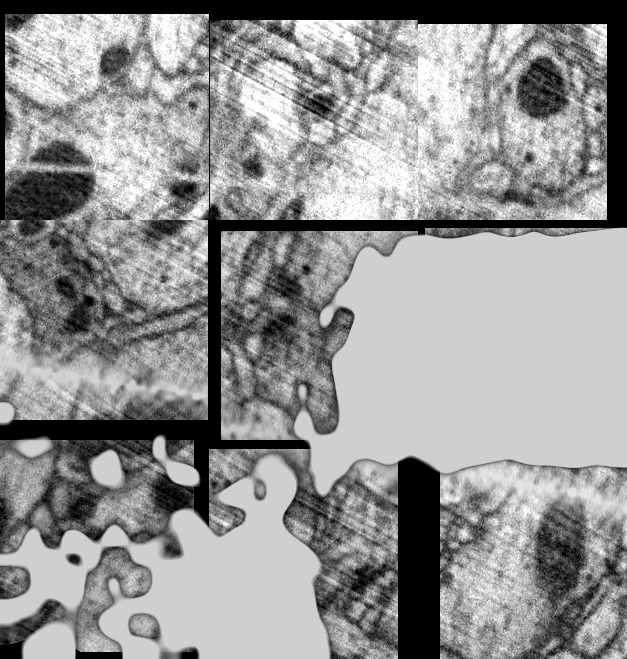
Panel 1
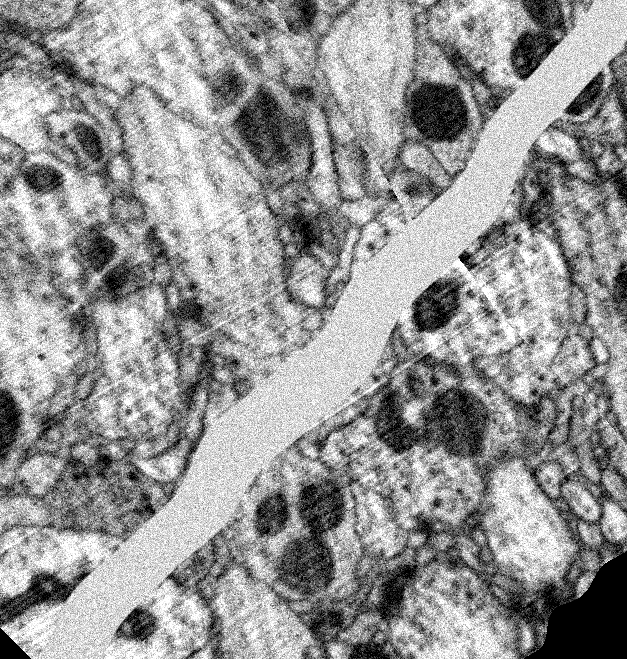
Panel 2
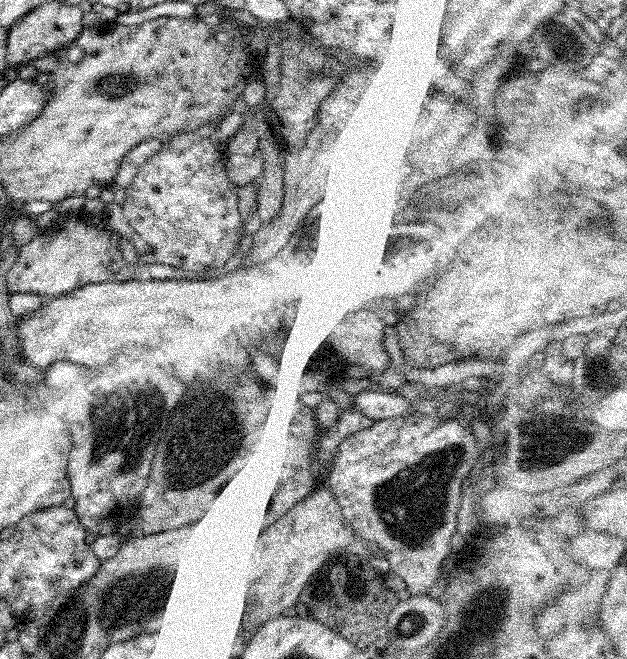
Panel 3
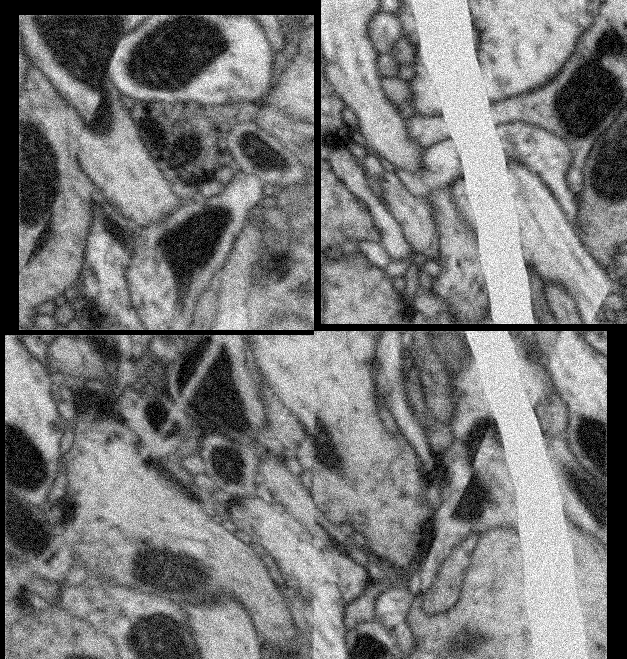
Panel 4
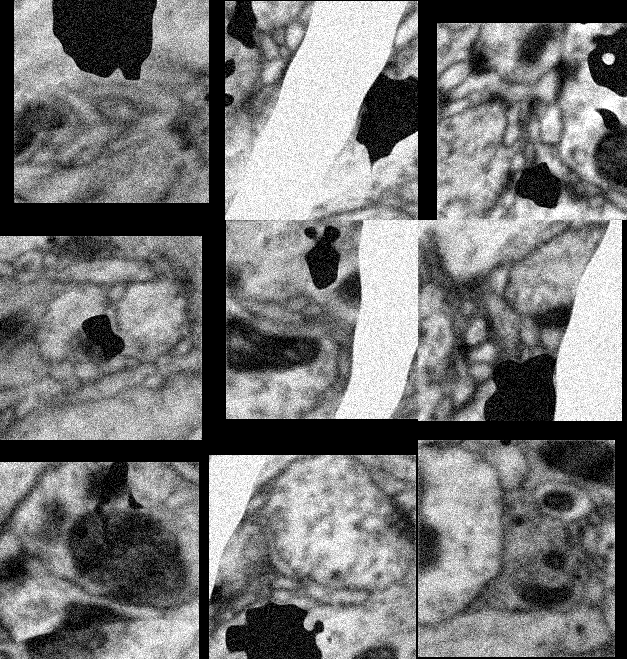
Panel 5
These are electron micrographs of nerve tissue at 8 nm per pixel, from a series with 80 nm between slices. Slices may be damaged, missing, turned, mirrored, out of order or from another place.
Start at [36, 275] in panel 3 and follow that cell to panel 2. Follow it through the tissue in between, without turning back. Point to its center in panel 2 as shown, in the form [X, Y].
[536, 367]

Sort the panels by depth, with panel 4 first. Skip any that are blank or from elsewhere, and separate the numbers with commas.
4, 3, 5, 1, 2

